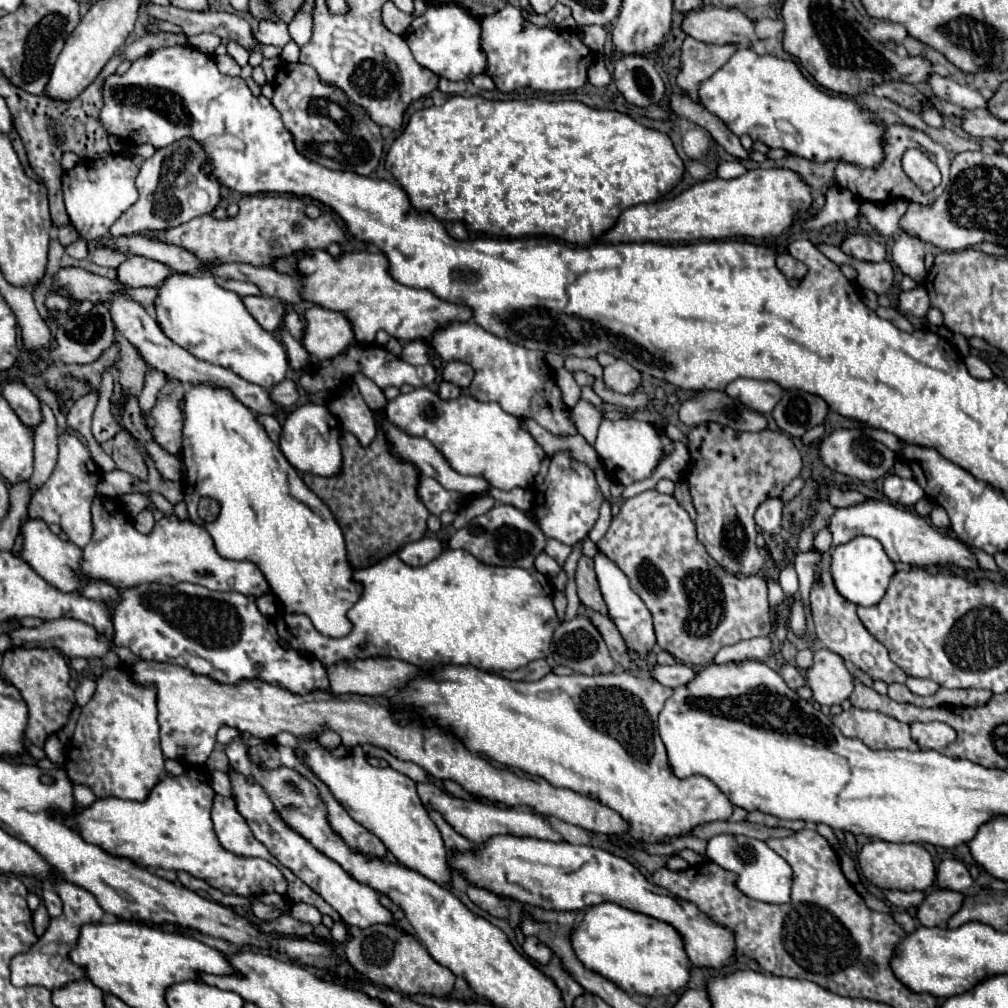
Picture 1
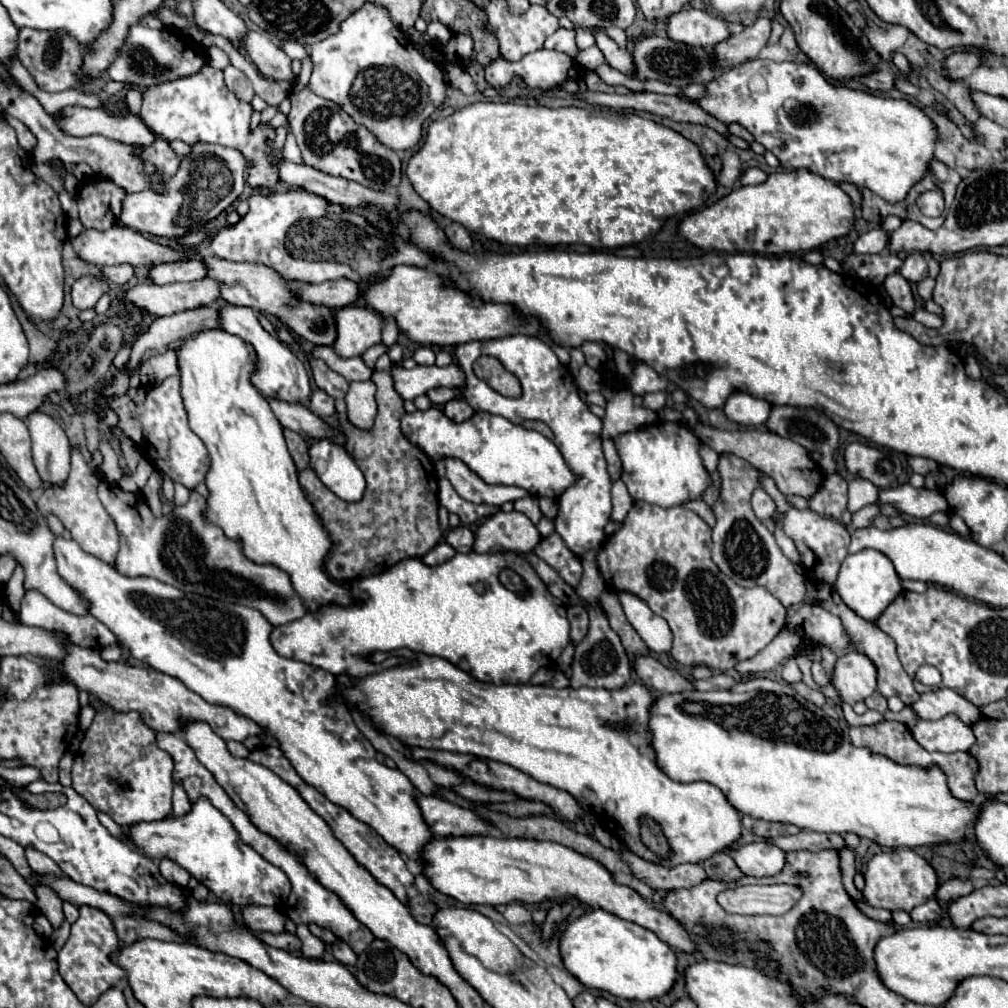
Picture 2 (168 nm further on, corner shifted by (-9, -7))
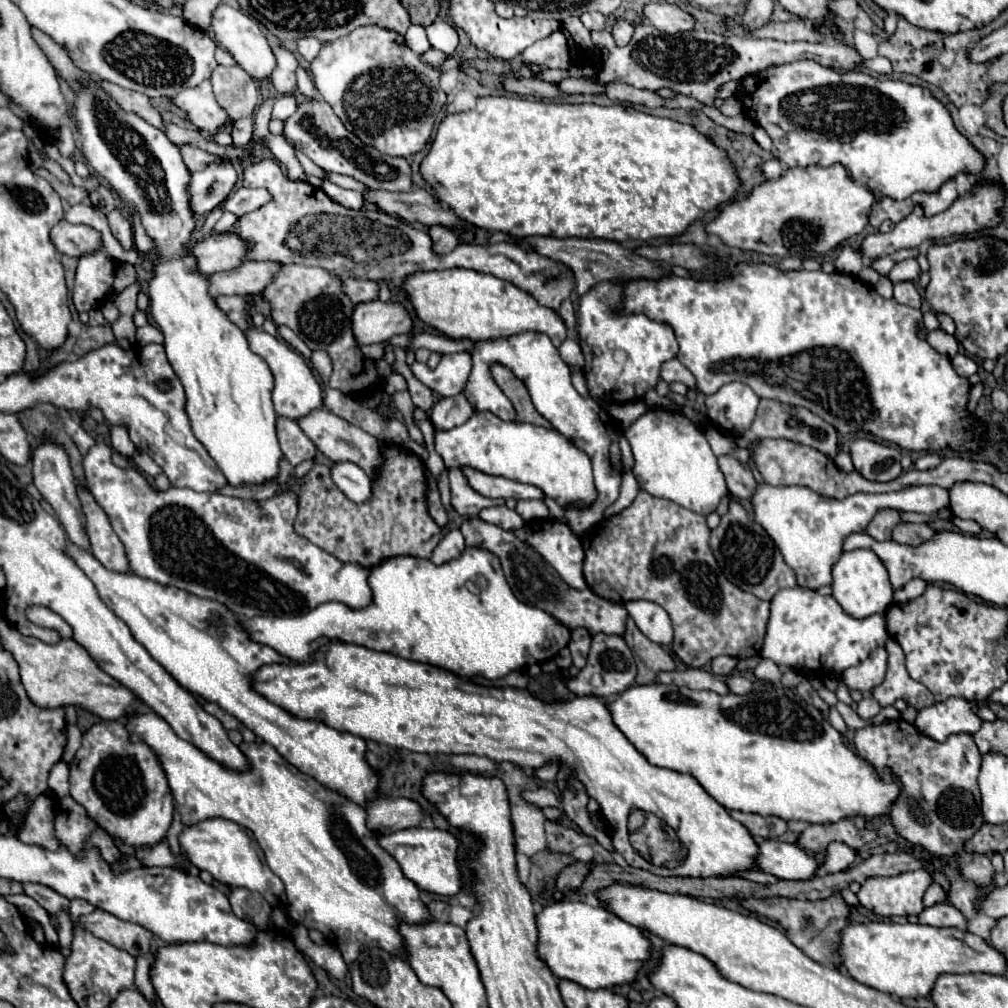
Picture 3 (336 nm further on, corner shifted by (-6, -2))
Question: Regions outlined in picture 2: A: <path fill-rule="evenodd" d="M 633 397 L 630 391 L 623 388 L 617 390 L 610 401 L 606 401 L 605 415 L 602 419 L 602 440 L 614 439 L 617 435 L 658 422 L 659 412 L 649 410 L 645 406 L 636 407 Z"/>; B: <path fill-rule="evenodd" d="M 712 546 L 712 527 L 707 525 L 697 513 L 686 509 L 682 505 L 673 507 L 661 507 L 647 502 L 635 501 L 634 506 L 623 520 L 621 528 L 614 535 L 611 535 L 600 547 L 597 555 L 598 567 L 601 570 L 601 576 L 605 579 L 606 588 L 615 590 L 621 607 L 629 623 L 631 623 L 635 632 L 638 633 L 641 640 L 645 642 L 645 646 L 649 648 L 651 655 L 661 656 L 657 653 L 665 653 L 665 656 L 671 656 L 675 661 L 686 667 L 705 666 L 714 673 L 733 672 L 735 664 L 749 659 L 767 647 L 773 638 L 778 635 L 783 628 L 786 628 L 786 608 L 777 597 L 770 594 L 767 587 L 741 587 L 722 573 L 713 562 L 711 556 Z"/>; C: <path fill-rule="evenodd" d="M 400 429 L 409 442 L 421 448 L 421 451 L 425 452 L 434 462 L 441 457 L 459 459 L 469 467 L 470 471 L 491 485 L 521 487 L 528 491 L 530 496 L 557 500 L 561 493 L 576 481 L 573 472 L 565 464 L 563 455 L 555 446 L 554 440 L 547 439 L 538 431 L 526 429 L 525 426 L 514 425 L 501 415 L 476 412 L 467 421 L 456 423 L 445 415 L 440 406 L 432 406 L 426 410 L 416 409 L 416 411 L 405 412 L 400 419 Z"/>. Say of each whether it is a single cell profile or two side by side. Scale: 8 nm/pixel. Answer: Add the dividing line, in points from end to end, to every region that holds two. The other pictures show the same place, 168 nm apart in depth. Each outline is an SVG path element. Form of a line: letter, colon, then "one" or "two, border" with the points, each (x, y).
A: one
B: two, border (616, 592), (618, 590), (628, 590), (636, 594), (666, 622), (671, 631), (669, 655)
C: one

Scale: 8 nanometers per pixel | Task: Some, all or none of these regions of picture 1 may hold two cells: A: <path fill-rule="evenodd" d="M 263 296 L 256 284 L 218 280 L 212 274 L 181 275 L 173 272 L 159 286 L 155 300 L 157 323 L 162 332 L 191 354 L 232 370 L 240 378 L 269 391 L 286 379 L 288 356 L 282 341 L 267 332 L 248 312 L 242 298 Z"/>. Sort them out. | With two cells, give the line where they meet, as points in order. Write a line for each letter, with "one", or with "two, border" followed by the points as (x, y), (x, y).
A: two, border (220, 280), (219, 282), (222, 286), (235, 291), (242, 297)

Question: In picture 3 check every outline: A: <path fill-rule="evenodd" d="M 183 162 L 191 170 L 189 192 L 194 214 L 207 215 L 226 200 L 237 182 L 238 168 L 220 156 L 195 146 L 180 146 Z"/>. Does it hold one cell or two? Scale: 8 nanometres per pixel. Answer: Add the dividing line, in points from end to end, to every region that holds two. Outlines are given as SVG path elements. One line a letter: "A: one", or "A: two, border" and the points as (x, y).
A: two, border (224, 160), (209, 163), (203, 169), (194, 170), (191, 173)

